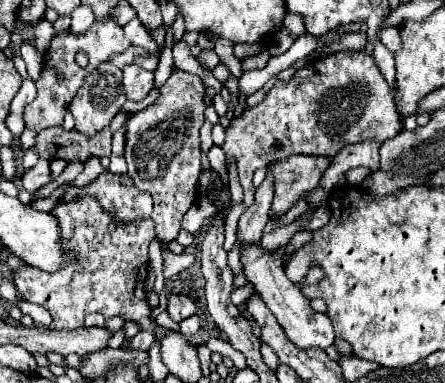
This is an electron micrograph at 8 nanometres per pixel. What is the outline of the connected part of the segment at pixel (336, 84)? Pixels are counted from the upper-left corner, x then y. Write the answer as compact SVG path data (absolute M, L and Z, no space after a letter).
M365 50L337 52L315 58L297 70L289 82L275 82L265 100L255 108L247 108L239 118L231 120L227 140L221 146L227 156L237 160L239 180L245 192L245 206L255 202L251 184L257 168L267 168L271 160L295 154L333 158L347 144L361 140L389 140L401 130L401 120L393 102L393 92L377 68L373 56Z

